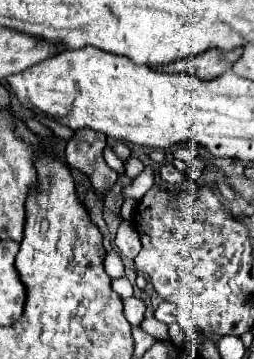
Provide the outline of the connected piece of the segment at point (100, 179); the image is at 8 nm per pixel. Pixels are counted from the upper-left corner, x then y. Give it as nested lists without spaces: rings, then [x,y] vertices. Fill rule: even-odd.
[[[83,129],[83,131],[75,131],[75,137],[65,147],[67,165],[85,173],[91,179],[95,191],[101,193],[101,197],[105,189],[109,189],[119,177],[111,167],[107,167],[103,159],[105,141],[107,141],[105,135]]]

